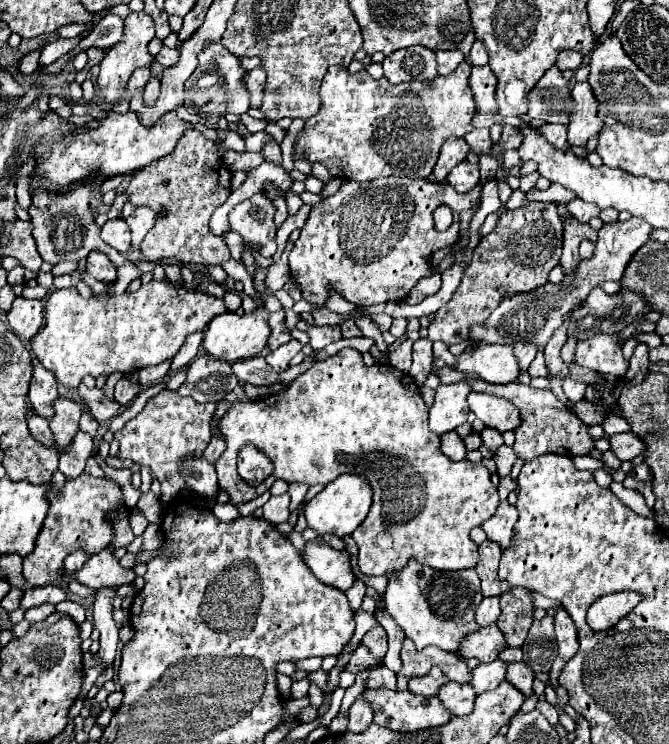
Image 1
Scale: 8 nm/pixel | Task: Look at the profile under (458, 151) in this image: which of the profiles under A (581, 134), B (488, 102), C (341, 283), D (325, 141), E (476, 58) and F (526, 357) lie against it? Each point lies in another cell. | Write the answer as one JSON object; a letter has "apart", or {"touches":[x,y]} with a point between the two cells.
{"A":"apart","B":"apart","C":{"touches":[437,181]},"D":{"touches":[439,152]},"E":"apart","F":"apart"}

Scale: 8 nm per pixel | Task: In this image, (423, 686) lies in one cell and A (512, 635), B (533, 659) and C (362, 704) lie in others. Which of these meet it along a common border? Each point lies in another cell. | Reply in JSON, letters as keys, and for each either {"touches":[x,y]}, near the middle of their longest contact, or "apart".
{"A":"apart","B":"apart","C":"apart"}

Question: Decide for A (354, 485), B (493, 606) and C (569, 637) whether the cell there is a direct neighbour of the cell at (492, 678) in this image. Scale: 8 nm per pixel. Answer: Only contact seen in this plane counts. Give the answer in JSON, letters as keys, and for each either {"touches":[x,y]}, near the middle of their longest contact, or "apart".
{"A":"apart","B":"apart","C":"apart"}

